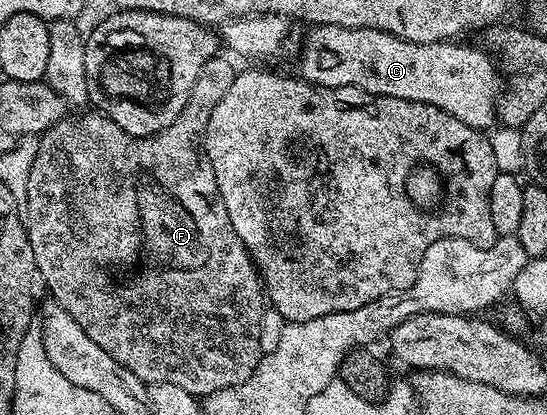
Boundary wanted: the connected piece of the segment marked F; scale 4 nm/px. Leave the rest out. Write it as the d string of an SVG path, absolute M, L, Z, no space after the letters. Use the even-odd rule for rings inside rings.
M217 54L210 58L210 62L206 62L206 66L202 66L202 70L196 79L194 90L190 94L190 98L186 102L186 106L182 110L182 114L178 114L178 118L174 118L174 122L170 122L170 126L166 126L161 132L156 132L152 136L131 136L122 131L109 116L105 116L95 110L88 110L85 116L80 116L77 120L65 118L56 123L52 128L48 128L39 137L36 144L36 157L34 158L34 166L30 166L30 178L28 179L28 199L26 201L26 215L23 217L22 223L24 229L28 231L30 238L30 246L34 250L34 262L36 263L36 271L39 279L44 280L44 284L48 287L48 292L55 303L62 306L62 310L66 310L66 314L70 314L70 318L74 318L74 322L78 322L78 326L82 326L82 330L93 340L98 342L98 346L102 346L102 350L106 350L106 354L110 354L110 358L114 358L114 362L118 362L126 370L130 370L130 374L138 374L138 378L142 378L142 382L149 386L153 384L161 384L162 382L170 382L174 386L182 386L182 390L186 390L192 396L203 398L214 394L218 390L226 390L238 386L242 382L246 382L246 378L250 378L256 373L256 367L260 365L260 327L264 321L266 311L266 293L262 287L262 281L256 271L256 265L252 263L251 256L244 249L244 244L238 238L238 234L234 230L234 226L230 222L230 214L226 214L226 206L222 202L222 194L218 190L218 182L214 178L214 170L208 161L208 155L204 152L204 131L210 122L210 114L214 114L214 106L218 106L218 102L222 102L222 94L226 94L226 90L230 90L230 82L234 82L238 71L237 65L234 66L228 60L223 60L223 55Z

